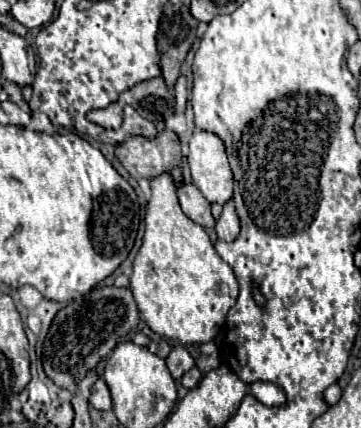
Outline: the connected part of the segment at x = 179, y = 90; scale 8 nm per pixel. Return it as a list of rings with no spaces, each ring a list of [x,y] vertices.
[[[181,75],[175,84],[175,109],[176,112],[184,112],[187,104],[188,88],[185,76]]]

